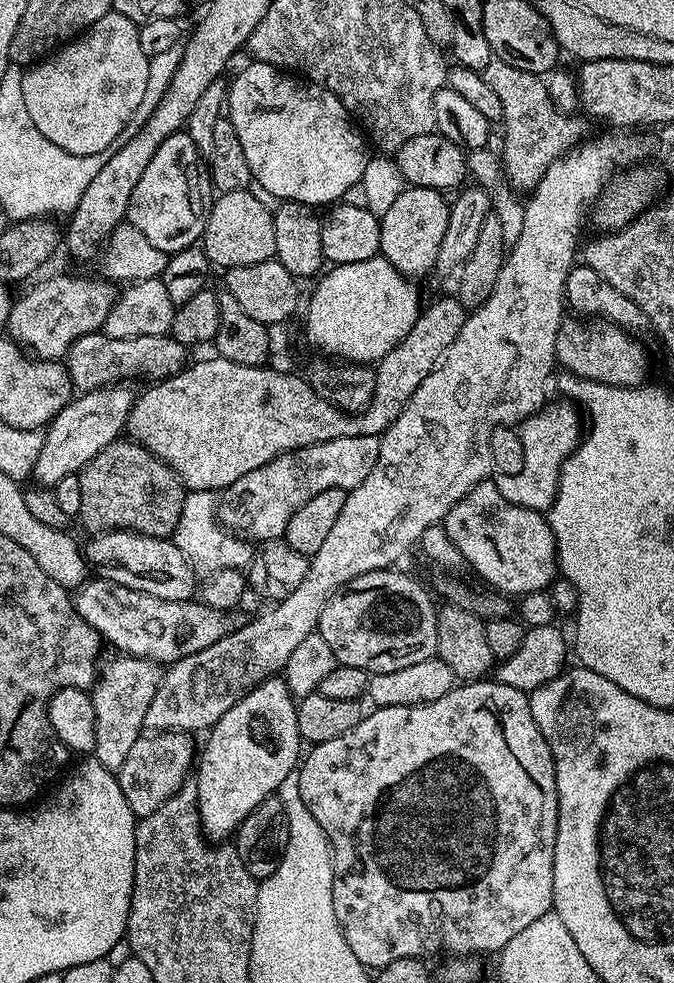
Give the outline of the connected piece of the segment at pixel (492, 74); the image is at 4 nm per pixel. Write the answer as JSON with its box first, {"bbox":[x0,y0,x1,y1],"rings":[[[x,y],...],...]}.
{"bbox":[482,58,585,190],"rings":[[[493,58],[484,67],[482,75],[486,86],[492,87],[494,94],[498,94],[498,99],[502,102],[504,172],[516,190],[531,190],[559,156],[569,152],[585,139],[584,124],[579,120],[579,115],[560,112],[555,108],[547,83],[535,72],[523,72],[518,70],[518,66],[510,66]]]}

